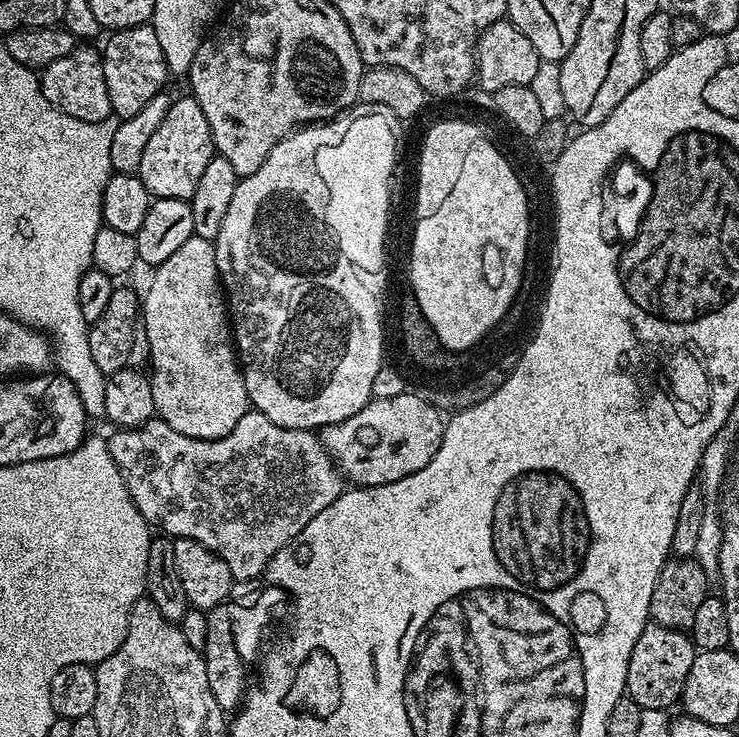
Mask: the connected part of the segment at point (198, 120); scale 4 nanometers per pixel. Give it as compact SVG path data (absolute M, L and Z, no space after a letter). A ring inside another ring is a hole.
M185 94L181 100L173 99L169 103L166 118L162 118L162 126L158 126L150 142L146 142L138 175L149 197L191 201L194 189L198 187L198 181L202 179L213 155L210 122L206 122L206 114L202 114L202 106L198 106L195 96Z

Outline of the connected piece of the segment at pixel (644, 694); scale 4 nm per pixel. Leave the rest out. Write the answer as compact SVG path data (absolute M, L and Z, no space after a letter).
M648 623L642 630L638 642L634 642L634 650L630 654L626 694L631 700L638 702L641 710L668 710L671 709L671 704L679 705L684 695L686 674L690 674L690 666L694 666L697 651L687 631Z

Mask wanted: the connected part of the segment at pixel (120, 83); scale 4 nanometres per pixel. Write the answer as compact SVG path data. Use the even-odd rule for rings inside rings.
M151 23L113 31L102 47L102 74L106 74L106 94L110 94L112 116L125 120L134 118L150 98L165 91L164 83L170 80L166 58L162 58L162 45L154 34Z

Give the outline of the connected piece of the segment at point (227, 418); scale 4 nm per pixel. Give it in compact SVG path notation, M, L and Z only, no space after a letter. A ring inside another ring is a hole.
M191 236L178 250L174 250L174 254L170 254L170 258L166 258L166 262L155 265L150 277L149 288L142 296L142 336L143 339L144 336L148 339L148 352L152 355L150 379L152 381L156 416L167 422L170 426L174 426L174 430L178 430L178 434L186 434L190 438L198 438L199 440L217 440L222 438L226 434L230 434L234 430L234 426L238 426L239 420L249 412L250 405L248 395L246 394L246 386L244 385L242 365L233 344L234 337L228 318L226 293L222 287L218 262L216 261L215 243L206 238Z

